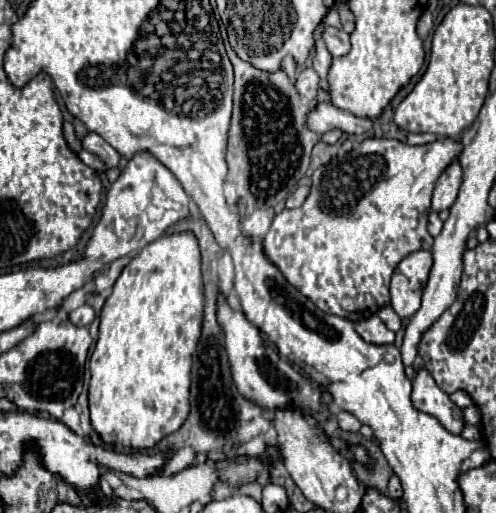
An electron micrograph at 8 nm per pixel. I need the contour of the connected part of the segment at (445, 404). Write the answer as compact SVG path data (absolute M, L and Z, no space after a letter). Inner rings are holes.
M427 370L417 372L413 380L411 400L417 410L435 416L443 424L443 428L449 430L451 434L459 434L463 430L465 422L463 422L461 408L457 408L449 400L449 396L443 390L439 390L439 386L435 384L435 380Z

